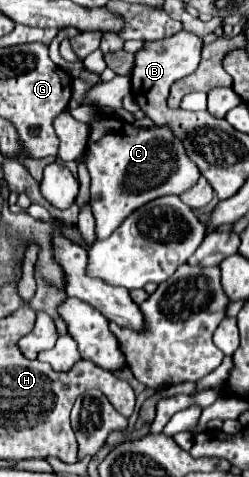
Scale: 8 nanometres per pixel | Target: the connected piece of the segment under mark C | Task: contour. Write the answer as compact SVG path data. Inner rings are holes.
M100 116L90 124L84 162L92 178L90 192L98 240L108 238L136 208L166 194L182 194L200 178L200 172L186 156L182 142L174 138L166 126L142 130L112 116Z

